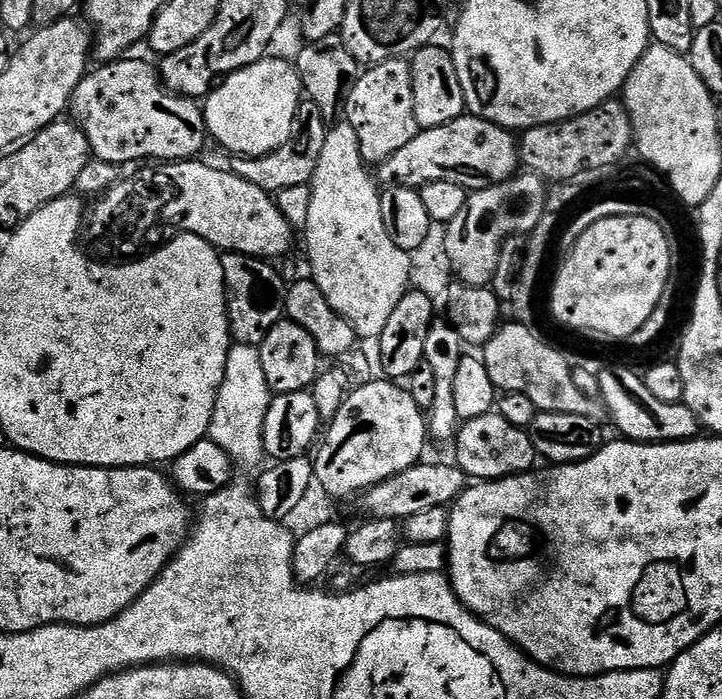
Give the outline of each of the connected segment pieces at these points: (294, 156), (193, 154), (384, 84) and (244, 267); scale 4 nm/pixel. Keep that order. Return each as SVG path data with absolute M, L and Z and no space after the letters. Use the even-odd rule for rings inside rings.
M301 99L300 109L296 111L294 118L291 138L281 148L265 156L233 159L230 171L238 178L246 178L246 182L254 182L254 186L266 190L269 194L290 190L290 186L309 186L314 178L315 166L318 164L329 129L329 121L324 119L322 110L318 110L318 106L314 106L312 100Z
M121 58L111 62L101 63L100 68L93 67L83 78L82 82L78 82L78 86L72 95L72 103L70 105L70 116L73 121L86 134L88 139L88 150L93 157L96 156L104 164L132 164L135 160L144 160L140 162L175 162L178 160L191 160L201 155L200 151L204 148L204 140L206 141L206 129L204 127L204 109L195 99L186 96L177 96L168 91L164 87L159 71L155 67L152 68L144 60L128 60L132 58Z
M399 58L361 71L354 90L350 90L348 95L346 120L358 134L358 147L366 165L378 166L388 160L390 154L402 150L402 146L406 146L406 142L410 142L418 131L414 118L411 63Z
M226 252L220 257L224 275L224 297L228 303L228 330L232 339L238 344L255 344L259 346L266 334L278 321L285 319L284 294L286 280L275 272L267 260L254 256Z

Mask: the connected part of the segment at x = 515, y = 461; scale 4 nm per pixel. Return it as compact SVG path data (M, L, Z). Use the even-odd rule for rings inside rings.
M495 411L463 421L456 434L455 448L454 460L457 467L462 469L465 477L480 482L531 471L535 467L535 460L538 460L536 447L528 432L520 427L514 427Z

